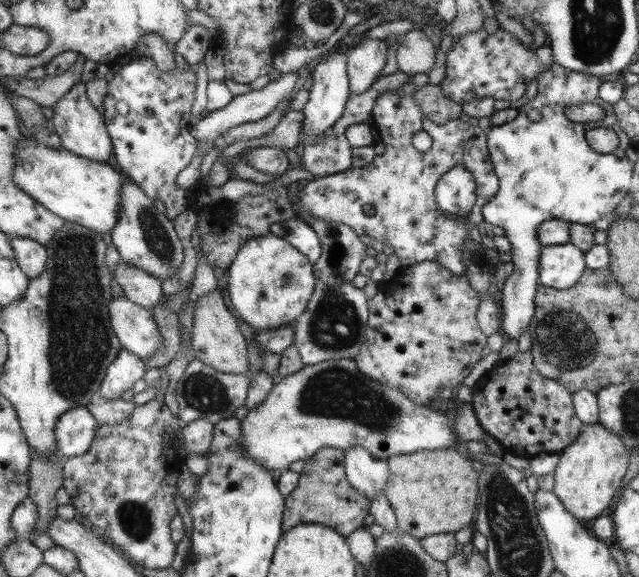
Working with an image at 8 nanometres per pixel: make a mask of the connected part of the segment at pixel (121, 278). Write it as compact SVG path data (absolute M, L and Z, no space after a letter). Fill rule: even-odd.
M119 261L113 270L113 277L123 296L133 304L152 309L161 300L161 285L157 278L131 264Z

